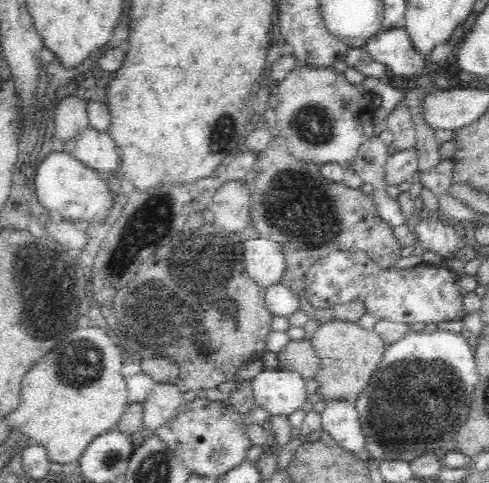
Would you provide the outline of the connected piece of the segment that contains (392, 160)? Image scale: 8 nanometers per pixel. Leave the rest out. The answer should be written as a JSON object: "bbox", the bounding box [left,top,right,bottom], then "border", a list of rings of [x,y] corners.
{"bbox":[384,149,418,186],"border":[[[415,149],[396,151],[386,158],[386,173],[384,186],[400,186],[402,183],[414,179],[418,173],[418,156]]]}

